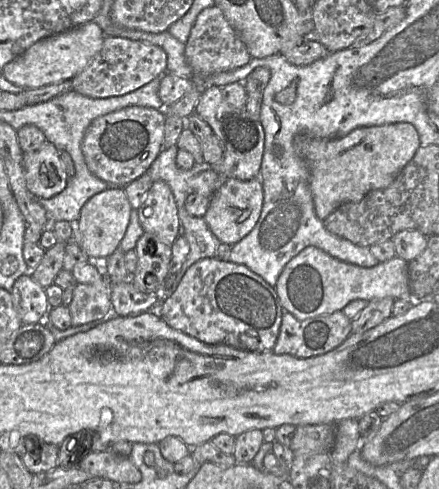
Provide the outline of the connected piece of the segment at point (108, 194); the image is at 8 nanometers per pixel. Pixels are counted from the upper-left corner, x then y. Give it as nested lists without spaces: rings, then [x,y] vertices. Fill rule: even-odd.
[[[110,187],[94,195],[82,207],[73,238],[87,256],[103,265],[103,261],[119,247],[130,222],[132,207],[123,188]]]

